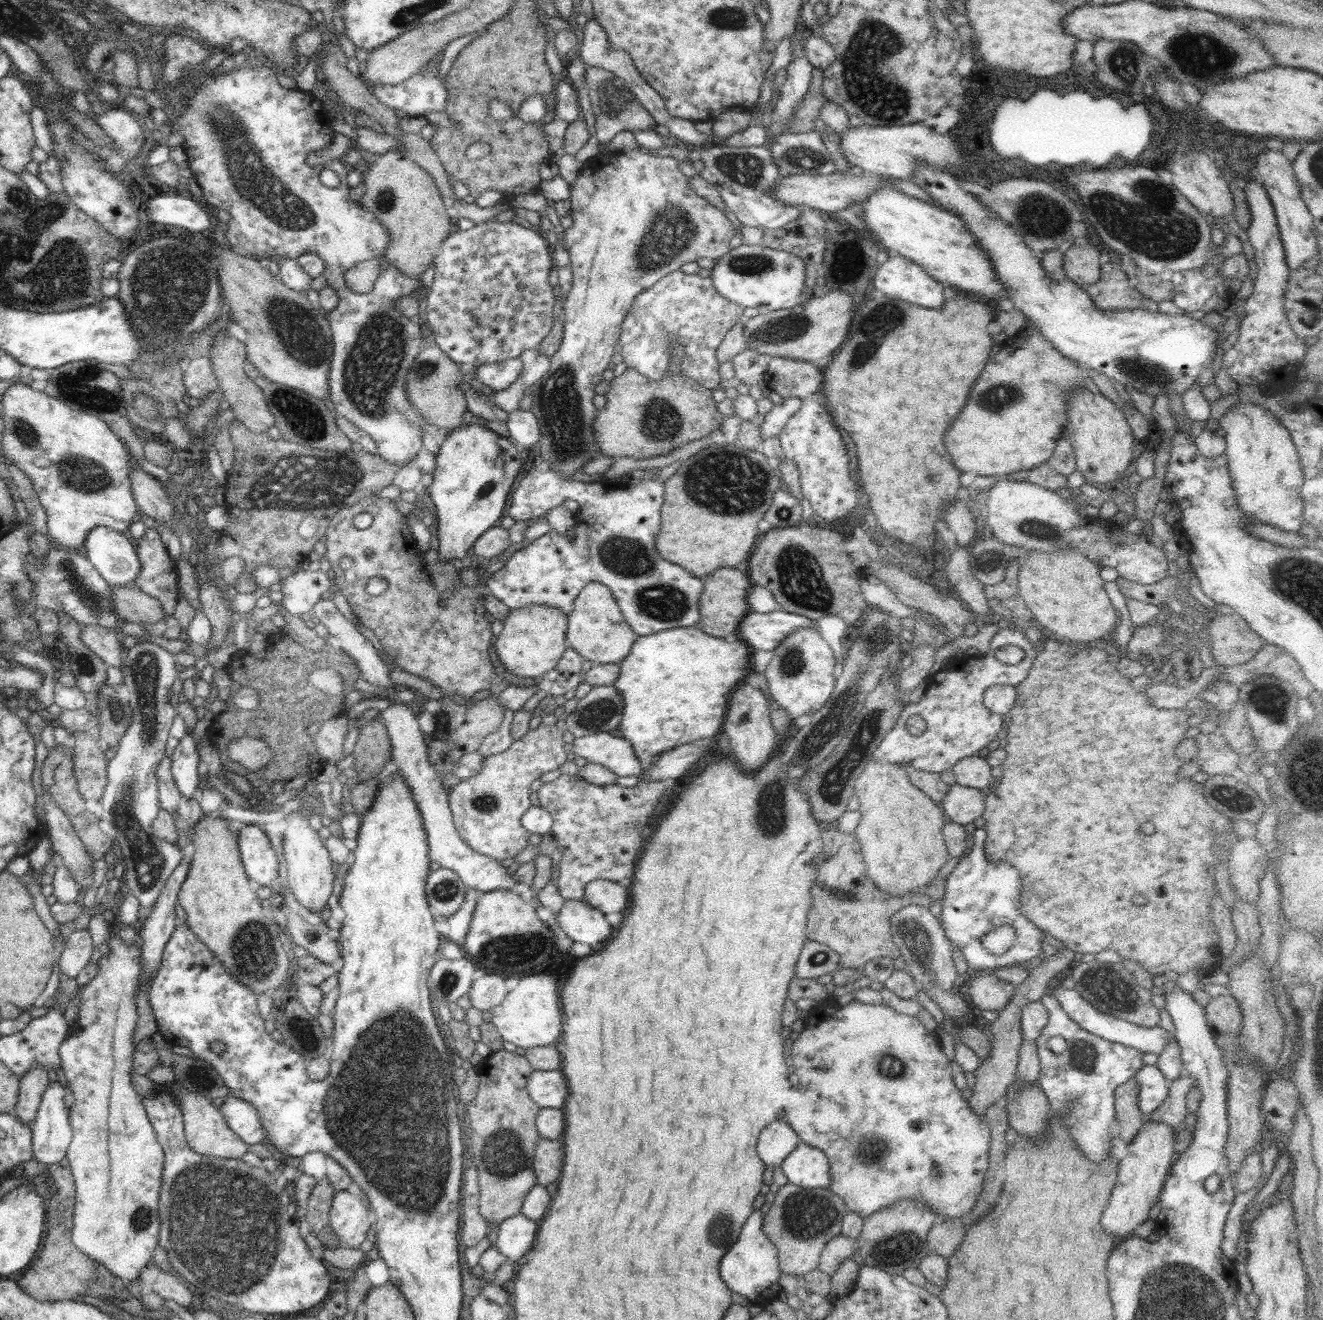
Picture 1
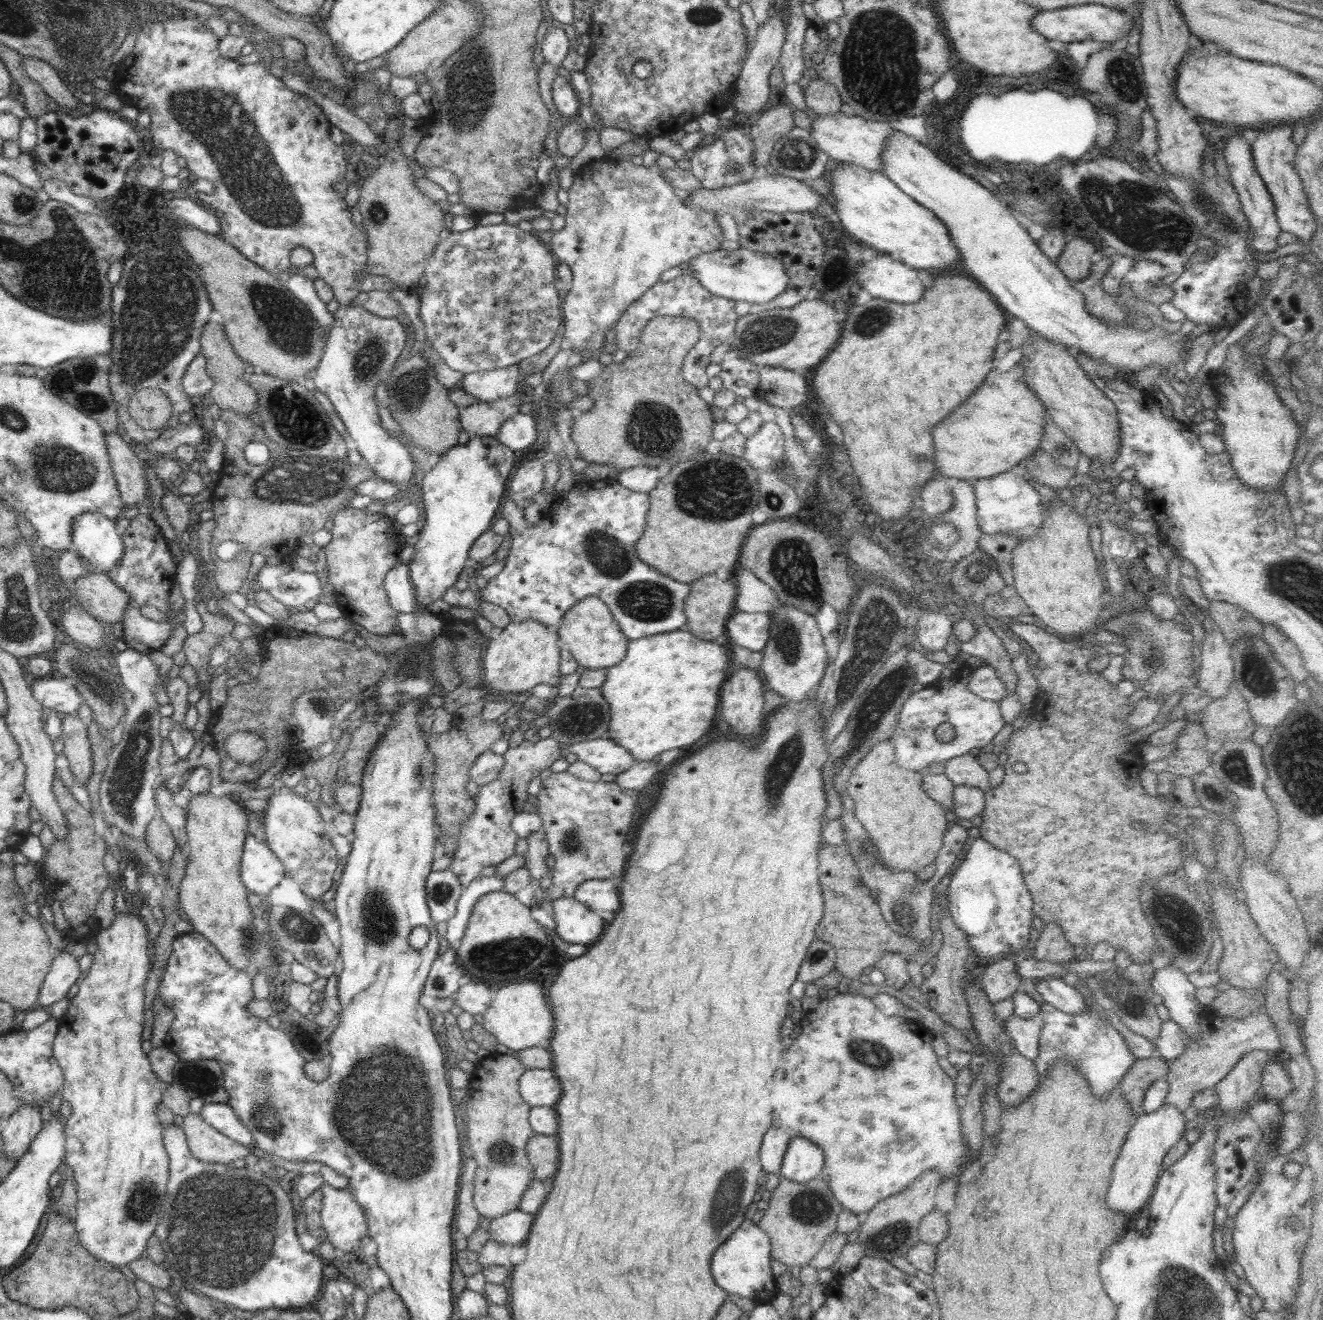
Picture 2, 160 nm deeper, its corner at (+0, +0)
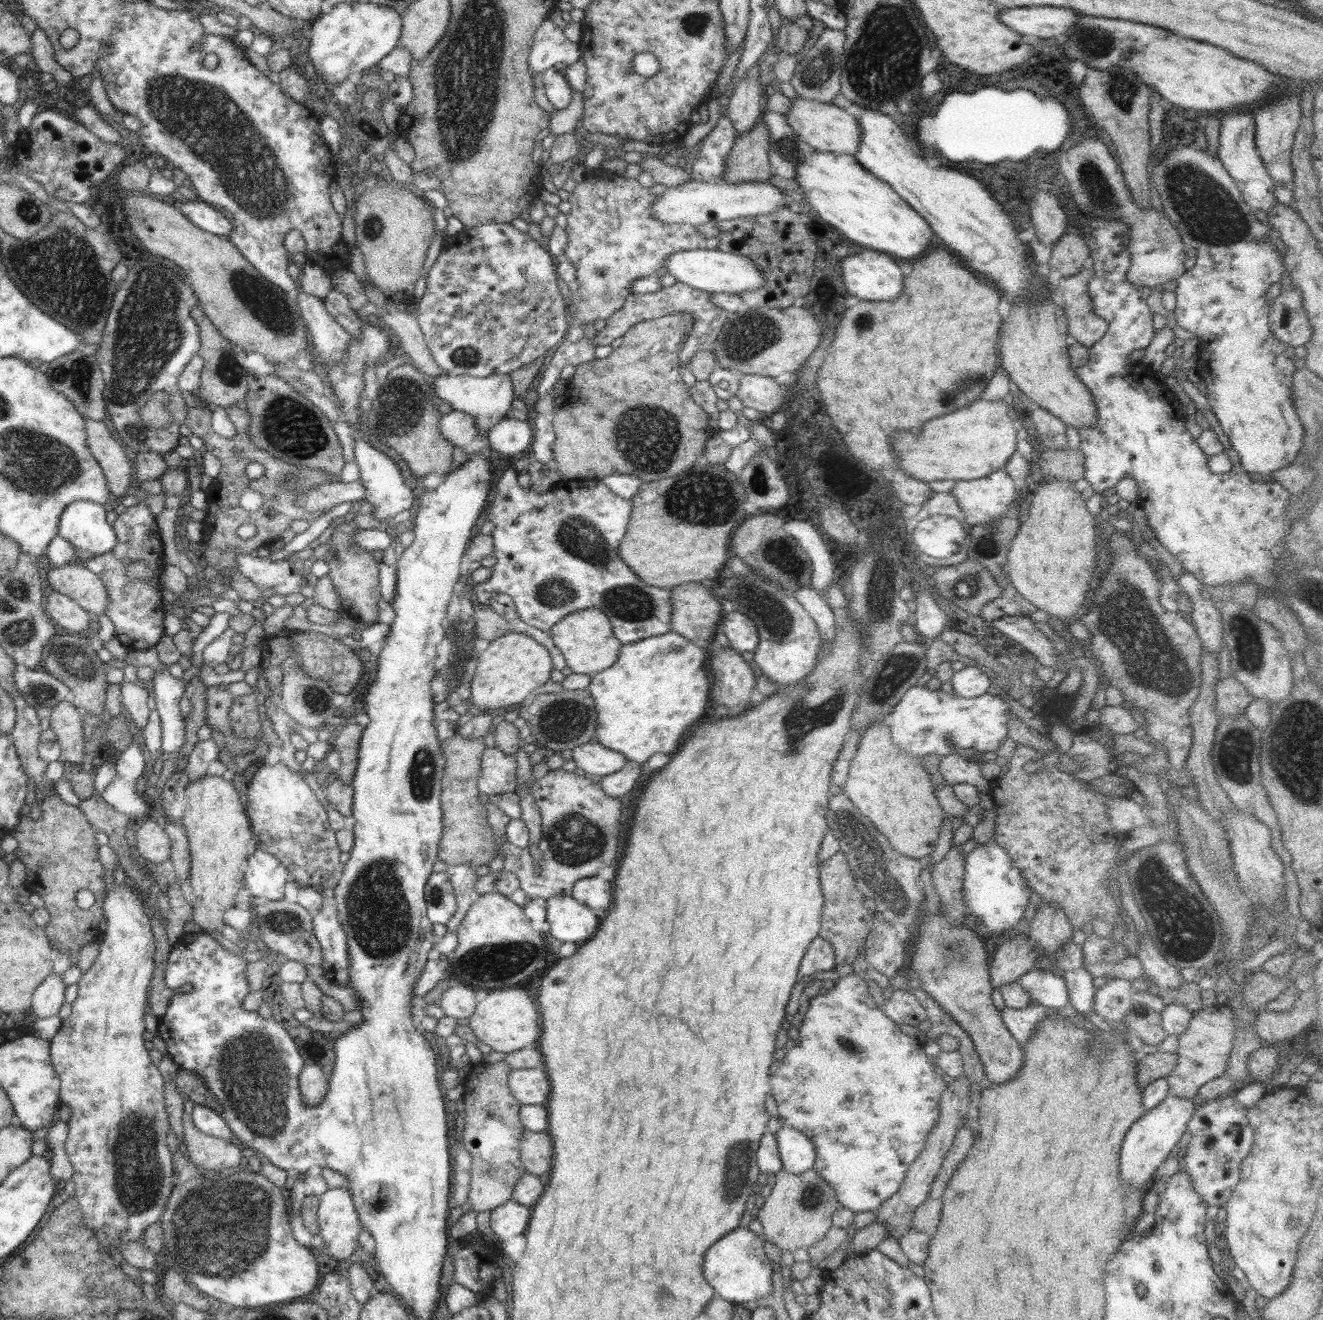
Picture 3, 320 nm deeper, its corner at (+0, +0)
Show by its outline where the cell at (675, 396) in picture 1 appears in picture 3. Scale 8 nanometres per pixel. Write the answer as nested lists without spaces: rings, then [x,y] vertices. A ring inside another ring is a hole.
[[[682,312],[639,322],[626,332],[622,337],[622,344],[620,344],[618,348],[616,347],[616,350],[614,350],[607,358],[596,359],[591,356],[589,362],[576,366],[576,373],[572,376],[572,379],[568,380],[568,385],[563,391],[569,404],[561,409],[555,409],[551,416],[549,416],[550,422],[554,426],[556,436],[556,441],[554,441],[554,444],[552,445],[553,461],[561,472],[563,479],[566,479],[568,482],[578,478],[581,478],[582,480],[601,480],[605,476],[610,476],[614,473],[633,474],[640,478],[642,482],[646,483],[676,476],[695,465],[696,460],[703,454],[705,442],[708,441],[709,437],[715,434],[715,428],[710,426],[708,415],[704,412],[704,409],[702,409],[699,402],[694,400],[694,396],[691,396],[690,400],[690,388],[686,386],[680,375],[679,354],[686,342],[687,334],[692,329],[693,318],[691,318],[688,313]]]

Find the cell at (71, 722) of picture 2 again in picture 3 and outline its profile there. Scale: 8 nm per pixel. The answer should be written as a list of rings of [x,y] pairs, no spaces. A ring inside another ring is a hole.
[[[62,701],[51,708],[50,730],[58,737],[63,761],[82,763],[85,758],[82,711]]]

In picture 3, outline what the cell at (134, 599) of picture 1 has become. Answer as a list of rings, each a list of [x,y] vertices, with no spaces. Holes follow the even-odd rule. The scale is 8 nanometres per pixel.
[[[45,565],[46,578],[55,591],[75,600],[93,616],[105,614],[109,596],[102,579],[81,565],[52,567]]]

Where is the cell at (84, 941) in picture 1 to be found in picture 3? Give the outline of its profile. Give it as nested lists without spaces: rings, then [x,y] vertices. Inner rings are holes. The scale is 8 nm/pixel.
[[[50,973],[46,979],[33,992],[30,1015],[34,1018],[48,1018],[56,1016],[64,1001],[64,976],[58,973]]]

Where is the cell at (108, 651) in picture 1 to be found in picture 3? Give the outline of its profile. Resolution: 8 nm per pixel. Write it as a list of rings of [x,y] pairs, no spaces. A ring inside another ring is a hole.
[[[54,591],[46,598],[45,612],[51,620],[70,633],[89,636],[88,624],[94,620],[93,615],[78,603],[61,592]]]

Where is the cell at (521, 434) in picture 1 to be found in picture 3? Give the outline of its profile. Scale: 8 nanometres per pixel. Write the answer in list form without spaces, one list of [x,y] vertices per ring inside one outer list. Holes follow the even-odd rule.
[[[506,416],[494,425],[488,433],[489,446],[496,452],[512,456],[525,454],[534,437],[528,421],[516,420]]]

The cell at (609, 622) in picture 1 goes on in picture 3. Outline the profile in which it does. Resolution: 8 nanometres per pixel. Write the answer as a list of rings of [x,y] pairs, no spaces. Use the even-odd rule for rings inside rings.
[[[597,608],[577,610],[562,618],[550,630],[549,635],[554,645],[563,654],[567,666],[576,674],[589,674],[602,672],[616,662],[622,643],[616,639],[612,632],[612,625],[608,617]]]

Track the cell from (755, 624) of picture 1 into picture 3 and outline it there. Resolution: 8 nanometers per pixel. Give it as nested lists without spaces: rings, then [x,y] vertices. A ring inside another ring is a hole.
[[[723,611],[721,623],[732,649],[739,653],[744,651],[752,653],[758,646],[760,636],[758,636],[756,625],[746,614],[738,611]]]

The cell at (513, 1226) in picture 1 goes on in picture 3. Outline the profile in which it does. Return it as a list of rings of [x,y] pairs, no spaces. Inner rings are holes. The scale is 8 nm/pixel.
[[[510,1199],[491,1211],[489,1223],[491,1229],[504,1241],[516,1234],[524,1234],[530,1213],[530,1208]]]

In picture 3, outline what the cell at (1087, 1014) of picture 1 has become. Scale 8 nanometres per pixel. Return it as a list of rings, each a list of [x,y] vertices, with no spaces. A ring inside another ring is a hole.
[[[1033,968],[1020,976],[1017,984],[1020,984],[1038,1005],[1062,1008],[1069,1004],[1065,981],[1051,970]]]

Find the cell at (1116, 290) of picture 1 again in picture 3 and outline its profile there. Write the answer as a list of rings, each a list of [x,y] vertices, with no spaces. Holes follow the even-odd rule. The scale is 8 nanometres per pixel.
[[[1087,265],[1074,276],[1058,276],[1051,284],[1053,301],[1066,312],[1067,330],[1088,349],[1106,334],[1108,326],[1107,321],[1094,312],[1088,294],[1088,283],[1093,274],[1093,267]]]

